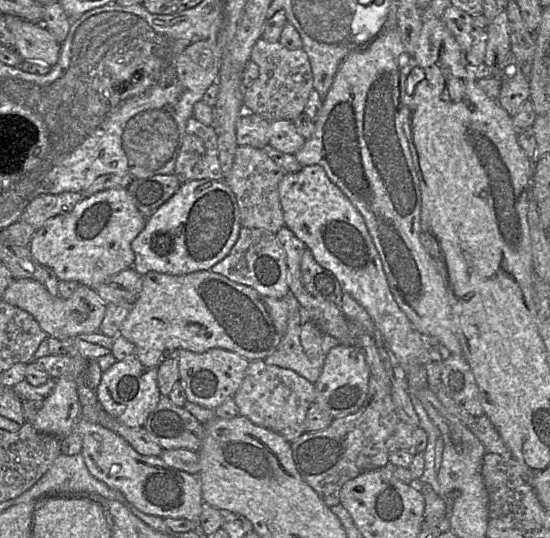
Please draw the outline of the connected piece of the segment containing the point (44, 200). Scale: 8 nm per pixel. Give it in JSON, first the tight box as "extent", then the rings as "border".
{"extent":[19,192,82,231],"border":[[[76,192],[37,196],[26,205],[19,221],[29,224],[37,231],[48,219],[72,211],[82,199],[82,194]]]}

